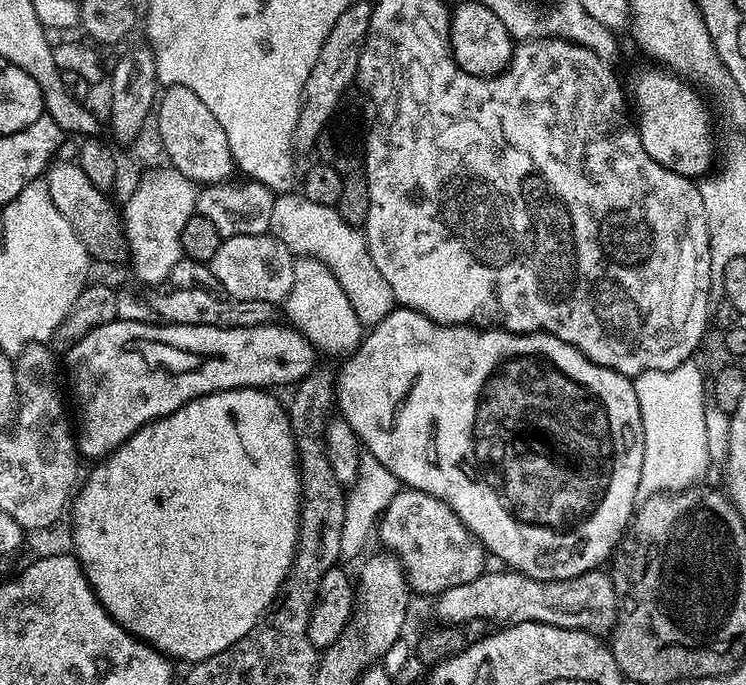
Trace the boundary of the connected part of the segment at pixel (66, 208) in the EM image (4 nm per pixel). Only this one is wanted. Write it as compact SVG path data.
M62 160L53 163L46 173L46 183L54 206L58 206L62 218L70 222L80 241L86 245L89 257L97 256L100 260L120 260L124 256L125 259L129 255L128 242L117 207L115 210L108 201L109 197L98 191L90 182L90 178L86 178L86 174L82 174L79 163L72 161L71 164L68 160Z

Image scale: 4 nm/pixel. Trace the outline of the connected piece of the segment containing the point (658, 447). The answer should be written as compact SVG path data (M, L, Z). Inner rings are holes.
M689 362L682 366L674 366L674 370L650 370L635 377L636 397L640 407L640 417L644 427L644 453L642 454L642 478L638 478L638 497L662 496L680 492L701 483L700 480L708 472L712 464L712 456L717 462L728 455L730 442L729 413L718 410L714 406L704 409L706 404L706 372L695 368Z

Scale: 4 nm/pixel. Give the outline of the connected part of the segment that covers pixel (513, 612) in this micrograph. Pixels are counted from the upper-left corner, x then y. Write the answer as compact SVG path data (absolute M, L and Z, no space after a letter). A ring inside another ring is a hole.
M499 570L485 571L483 576L474 578L474 582L466 582L462 586L447 588L435 597L436 616L441 625L464 624L467 620L487 620L496 626L509 624L549 624L559 628L580 628L593 634L608 634L616 623L616 591L612 585L612 577L607 571L587 572L565 580L535 580L521 572Z

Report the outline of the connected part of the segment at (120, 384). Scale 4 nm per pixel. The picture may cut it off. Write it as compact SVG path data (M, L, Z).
M117 318L89 330L62 360L80 411L76 446L81 457L103 460L139 428L174 414L199 396L235 388L276 390L279 384L295 385L317 367L318 352L303 333L285 327L280 322L223 328Z

